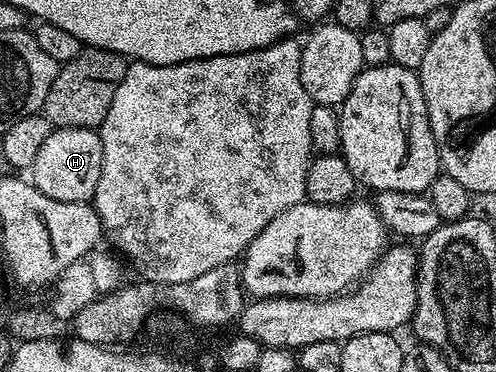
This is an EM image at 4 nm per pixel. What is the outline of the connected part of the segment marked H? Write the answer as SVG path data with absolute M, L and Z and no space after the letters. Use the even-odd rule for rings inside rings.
M54 129L43 142L35 156L35 164L29 169L34 186L45 196L63 203L79 203L92 199L102 171L102 140L98 131L83 129Z

